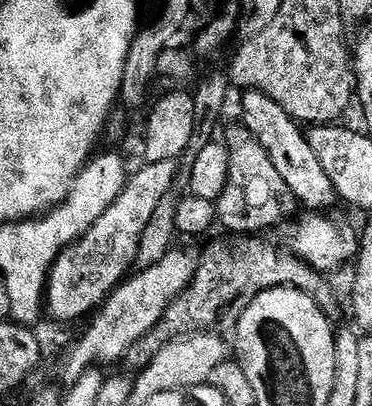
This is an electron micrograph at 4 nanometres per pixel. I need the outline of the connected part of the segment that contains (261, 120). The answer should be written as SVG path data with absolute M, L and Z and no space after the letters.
M246 90L243 94L242 126L263 143L272 158L273 164L295 194L304 208L323 213L337 203L333 189L333 181L329 181L329 173L321 169L321 161L317 161L317 153L313 153L313 145L309 145L304 128L274 99L260 90Z

